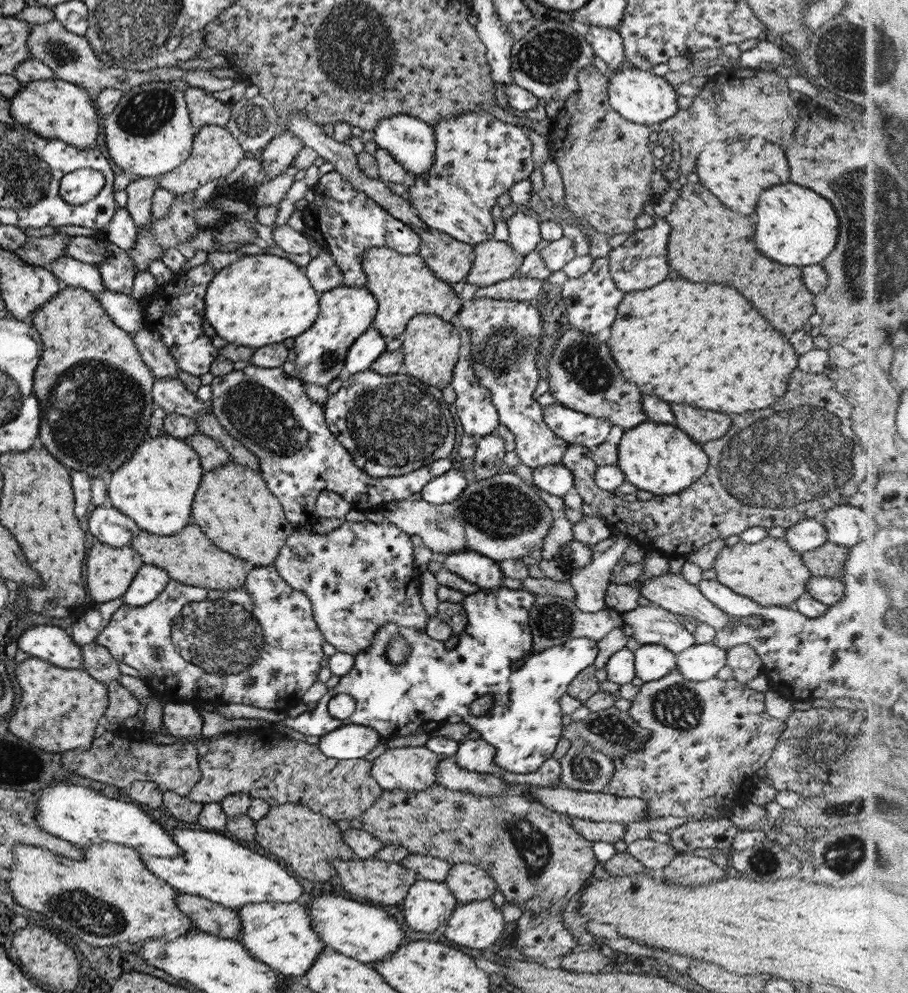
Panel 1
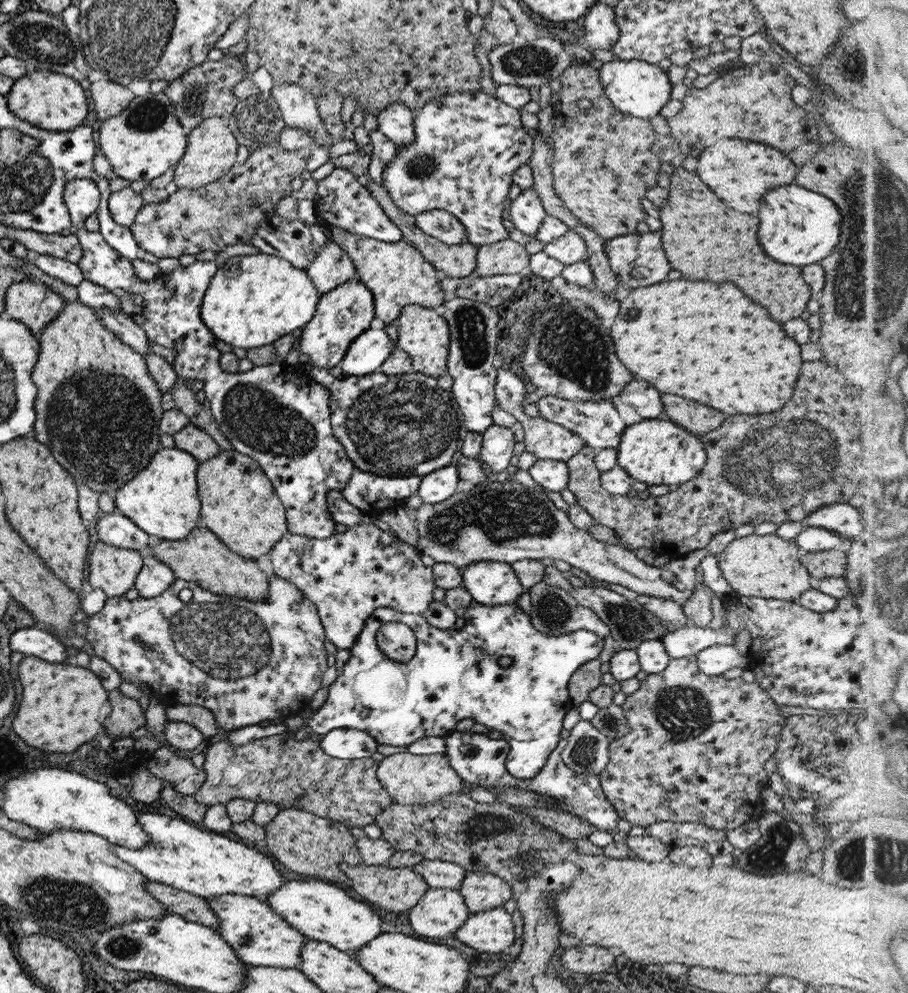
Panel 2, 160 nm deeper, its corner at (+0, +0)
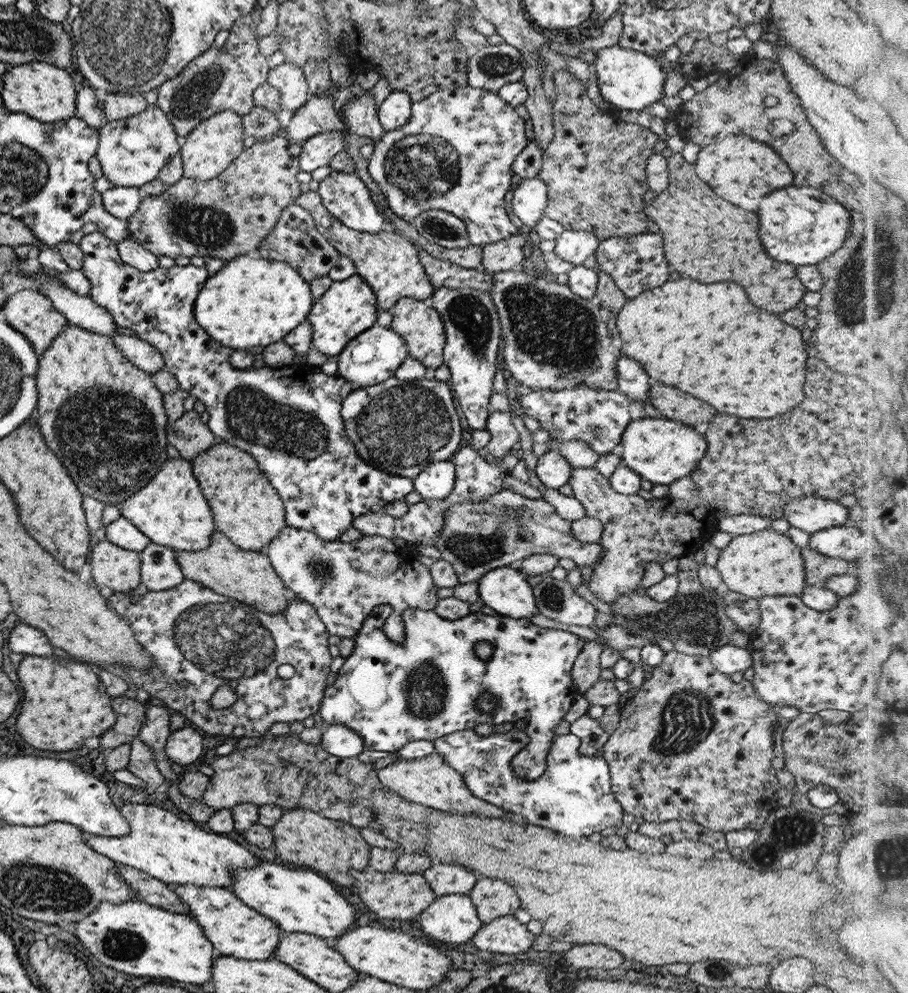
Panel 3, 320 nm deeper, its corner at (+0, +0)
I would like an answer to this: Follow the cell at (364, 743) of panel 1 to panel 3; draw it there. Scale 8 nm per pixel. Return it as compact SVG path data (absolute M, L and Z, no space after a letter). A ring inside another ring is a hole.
M326 725L322 729L319 745L330 756L338 758L356 758L364 750L362 738L341 725Z

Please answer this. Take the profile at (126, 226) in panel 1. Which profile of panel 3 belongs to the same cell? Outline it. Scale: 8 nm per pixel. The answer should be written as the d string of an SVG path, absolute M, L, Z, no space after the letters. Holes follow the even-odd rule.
M124 186L110 187L100 193L101 204L105 211L119 221L127 221L137 211L141 196L139 188L125 188Z

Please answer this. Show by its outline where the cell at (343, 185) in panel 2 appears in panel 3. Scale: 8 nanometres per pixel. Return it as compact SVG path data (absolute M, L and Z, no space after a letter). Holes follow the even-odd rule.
M331 170L323 180L318 182L316 193L320 196L326 212L346 228L357 232L369 232L369 234L377 234L386 229L385 220L377 211L364 182L354 172Z

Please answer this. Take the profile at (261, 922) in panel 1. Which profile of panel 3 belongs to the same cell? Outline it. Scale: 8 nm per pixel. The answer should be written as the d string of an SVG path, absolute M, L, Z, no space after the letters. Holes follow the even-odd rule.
M171 884L171 889L181 899L181 902L184 902L184 906L186 906L186 910L188 910L188 915L201 927L202 933L205 935L205 938L212 944L215 952L221 955L243 960L265 960L273 958L272 952L275 950L277 942L279 942L279 937L282 933L281 930L272 920L265 918L265 916L263 916L261 913L255 912L252 908L245 906L245 904L243 904L243 902L241 902L241 900L239 900L229 889L173 884Z

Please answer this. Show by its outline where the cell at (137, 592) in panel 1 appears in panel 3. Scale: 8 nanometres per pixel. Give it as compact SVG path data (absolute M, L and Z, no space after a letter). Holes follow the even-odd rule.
M150 542L139 556L140 582L148 591L173 588L184 579L173 549Z

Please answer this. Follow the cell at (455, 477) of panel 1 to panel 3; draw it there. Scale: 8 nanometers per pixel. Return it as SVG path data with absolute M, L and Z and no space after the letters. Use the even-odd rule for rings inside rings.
M452 461L429 462L412 480L413 491L423 500L443 500L449 496L454 485Z

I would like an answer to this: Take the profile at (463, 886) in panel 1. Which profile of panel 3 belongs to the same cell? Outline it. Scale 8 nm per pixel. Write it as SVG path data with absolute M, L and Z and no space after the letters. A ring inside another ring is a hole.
M477 876L468 895L482 923L495 920L498 916L513 916L520 907L517 893L497 878Z

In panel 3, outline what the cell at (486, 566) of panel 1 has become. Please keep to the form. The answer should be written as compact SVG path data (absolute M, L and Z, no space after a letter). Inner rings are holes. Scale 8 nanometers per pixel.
M503 566L486 572L475 580L478 595L485 606L499 615L528 621L539 610L534 603L532 587L514 566Z

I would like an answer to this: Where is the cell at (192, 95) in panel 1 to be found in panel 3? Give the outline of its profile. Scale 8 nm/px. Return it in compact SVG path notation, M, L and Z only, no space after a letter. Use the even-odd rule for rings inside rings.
M256 9L252 11L251 14L248 13L233 21L233 24L228 28L228 37L221 46L212 44L204 53L188 62L177 76L166 80L156 88L157 99L155 105L165 113L177 136L185 137L200 121L216 112L231 111L243 116L251 110L254 105L252 99L253 89L266 82L266 74L269 70L267 58L259 53L257 47L260 38L255 35L255 26L259 24L260 12Z

